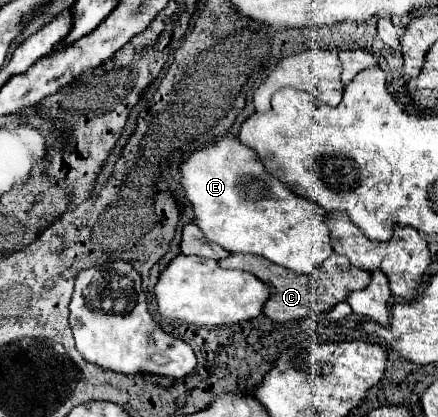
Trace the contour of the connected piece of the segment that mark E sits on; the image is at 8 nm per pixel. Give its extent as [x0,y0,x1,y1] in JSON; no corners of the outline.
[178,136,334,274]

